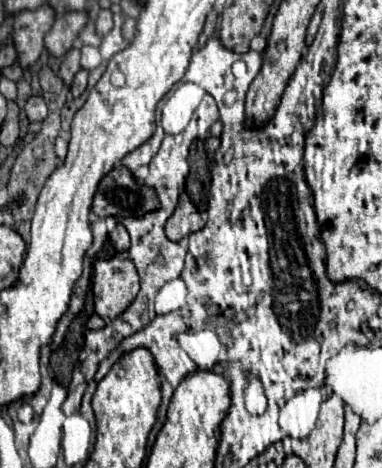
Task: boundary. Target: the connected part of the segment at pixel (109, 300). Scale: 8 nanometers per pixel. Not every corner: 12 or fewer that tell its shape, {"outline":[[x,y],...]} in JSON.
{"outline":[[98,260],[96,314],[120,316],[140,290],[134,262]]}

